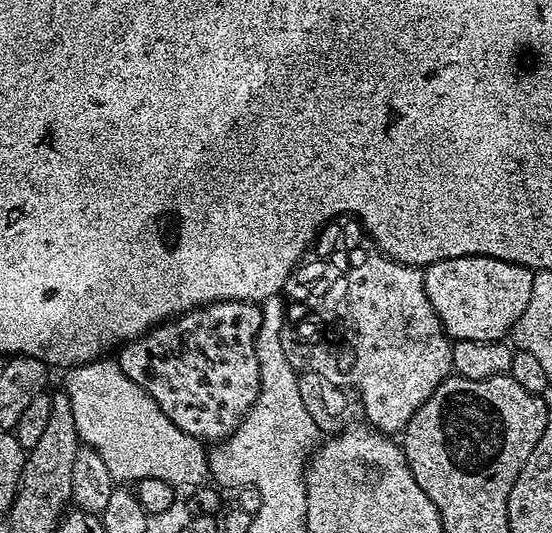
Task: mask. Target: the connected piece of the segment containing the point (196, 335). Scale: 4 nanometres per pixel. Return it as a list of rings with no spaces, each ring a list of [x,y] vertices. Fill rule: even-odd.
[[[210,302],[179,317],[159,323],[140,338],[125,342],[117,350],[121,372],[133,380],[189,436],[200,440],[222,440],[243,423],[261,388],[261,368],[257,364],[257,332],[262,309],[254,302]]]

